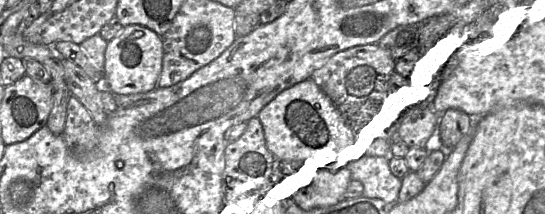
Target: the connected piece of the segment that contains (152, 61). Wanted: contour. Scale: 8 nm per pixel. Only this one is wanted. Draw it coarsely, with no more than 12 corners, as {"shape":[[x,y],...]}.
{"shape":[[124,26],[108,42],[104,75],[113,94],[158,87],[163,38]]}

